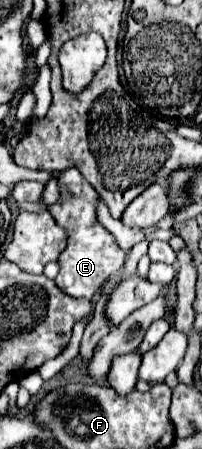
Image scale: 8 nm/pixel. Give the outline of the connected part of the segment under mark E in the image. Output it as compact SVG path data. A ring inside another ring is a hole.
M66 169L56 175L60 187L60 199L48 205L46 211L56 219L56 223L66 231L66 249L62 251L58 263L60 273L56 277L56 287L70 297L90 299L98 287L124 265L124 251L120 249L116 237L96 219L96 209L100 195L76 169Z

